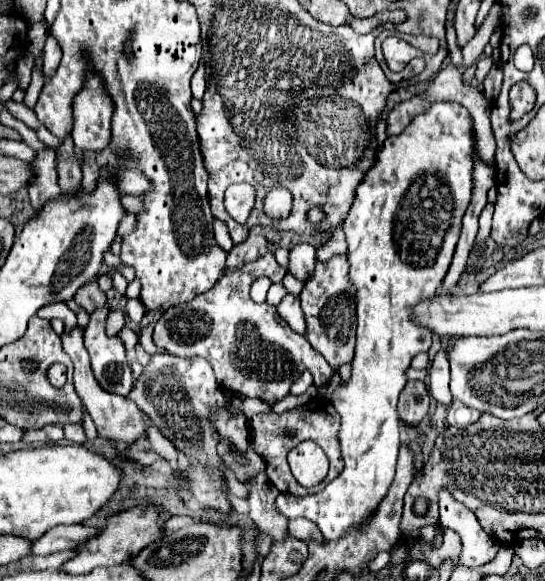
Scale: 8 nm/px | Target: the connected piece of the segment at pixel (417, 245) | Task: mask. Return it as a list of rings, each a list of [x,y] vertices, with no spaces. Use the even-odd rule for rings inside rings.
[[[433,102],[427,110],[417,114],[399,136],[385,140],[375,166],[371,166],[359,184],[355,202],[345,218],[343,230],[347,234],[347,258],[351,264],[349,278],[357,288],[357,346],[351,362],[351,378],[341,382],[331,396],[331,404],[341,416],[337,438],[345,468],[315,496],[297,498],[279,494],[275,500],[277,510],[285,518],[303,516],[315,522],[327,540],[337,540],[353,526],[365,524],[393,482],[401,444],[397,398],[407,384],[405,372],[411,366],[413,356],[427,352],[431,346],[431,332],[417,326],[411,320],[411,312],[417,302],[435,296],[435,290],[449,270],[461,230],[461,218],[471,200],[471,150],[471,116],[467,108],[457,102]]]

